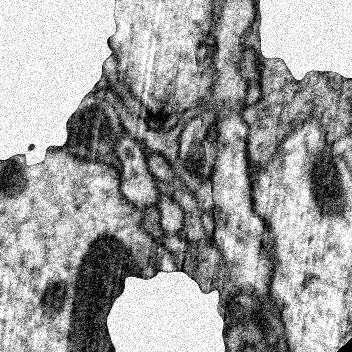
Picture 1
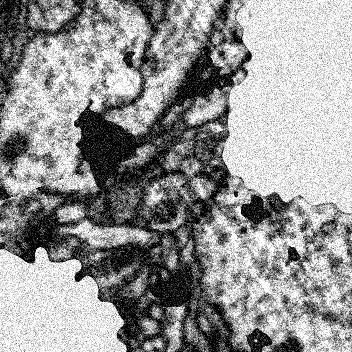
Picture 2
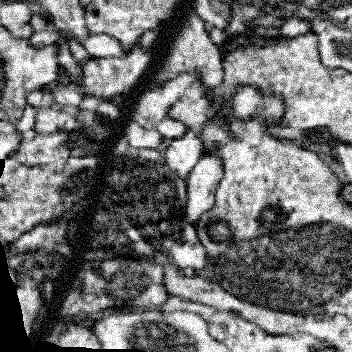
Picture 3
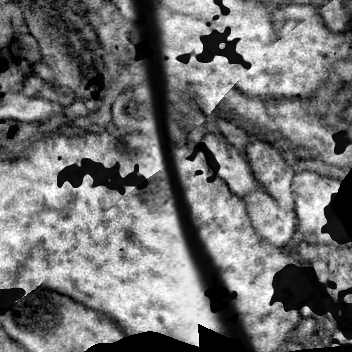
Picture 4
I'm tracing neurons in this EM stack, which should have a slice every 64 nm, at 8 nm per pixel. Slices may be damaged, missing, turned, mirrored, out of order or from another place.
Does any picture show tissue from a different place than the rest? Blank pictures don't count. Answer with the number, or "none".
3

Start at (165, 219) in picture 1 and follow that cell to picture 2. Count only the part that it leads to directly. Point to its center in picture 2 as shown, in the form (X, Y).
(191, 165)

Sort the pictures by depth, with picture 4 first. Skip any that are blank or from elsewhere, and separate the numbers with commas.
4, 2, 1

